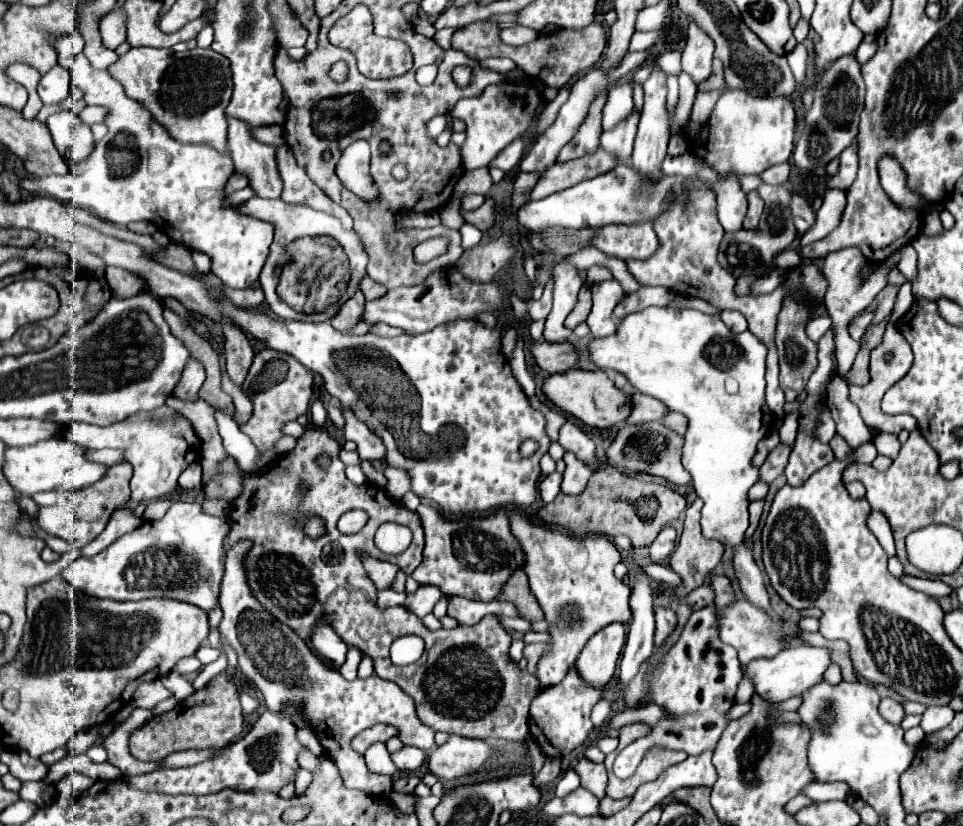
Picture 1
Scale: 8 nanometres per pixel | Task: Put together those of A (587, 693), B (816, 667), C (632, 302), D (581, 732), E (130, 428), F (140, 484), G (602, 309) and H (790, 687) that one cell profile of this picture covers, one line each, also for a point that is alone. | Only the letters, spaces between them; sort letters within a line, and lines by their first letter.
A D
B H
C
E F
G

